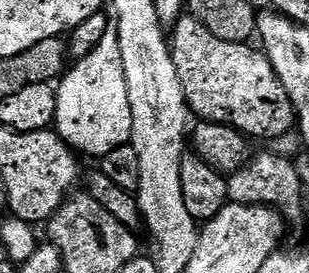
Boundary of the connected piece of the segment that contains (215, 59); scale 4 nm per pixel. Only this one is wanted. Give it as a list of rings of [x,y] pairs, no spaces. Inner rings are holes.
[[[185,23],[174,24],[176,41],[191,43],[195,35],[199,40],[195,47],[172,46],[171,55],[180,75],[188,110],[194,114],[196,111],[202,122],[230,125],[247,137],[286,136],[287,118],[290,120],[293,115],[290,99],[264,52],[259,49],[254,51],[247,43],[221,41],[202,25]]]

